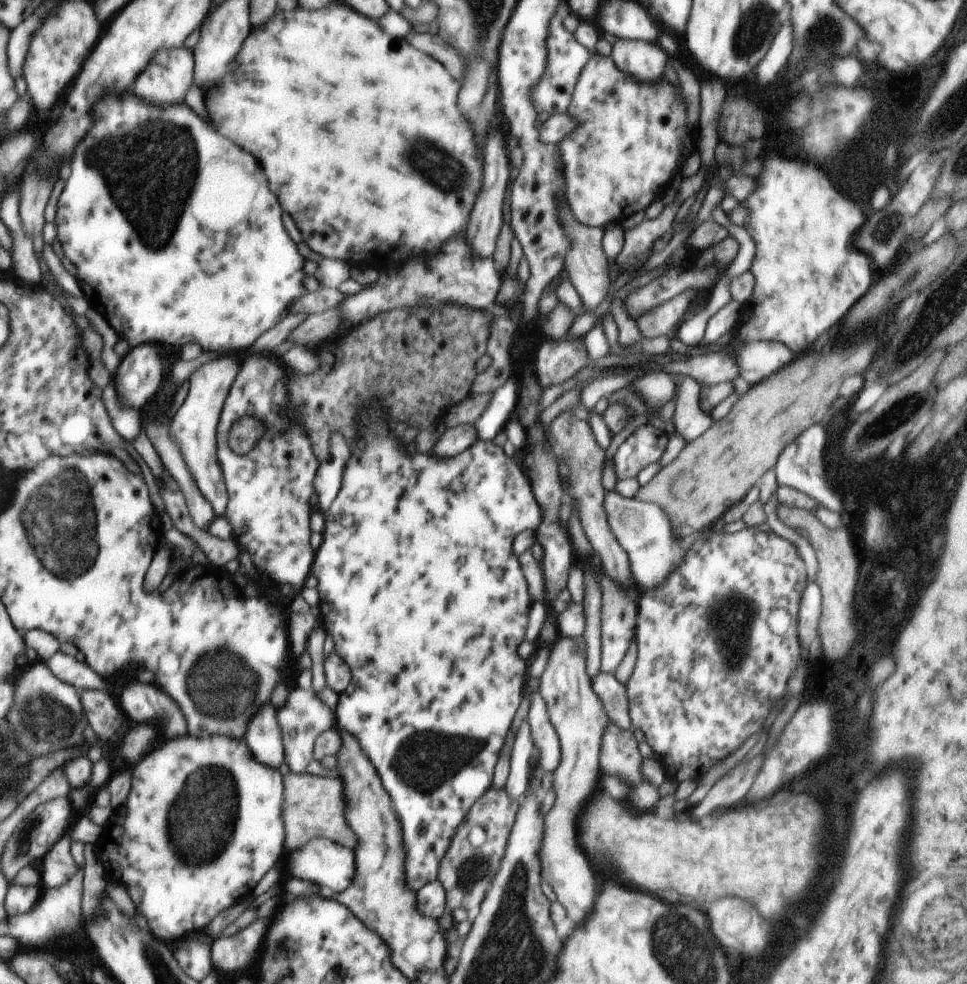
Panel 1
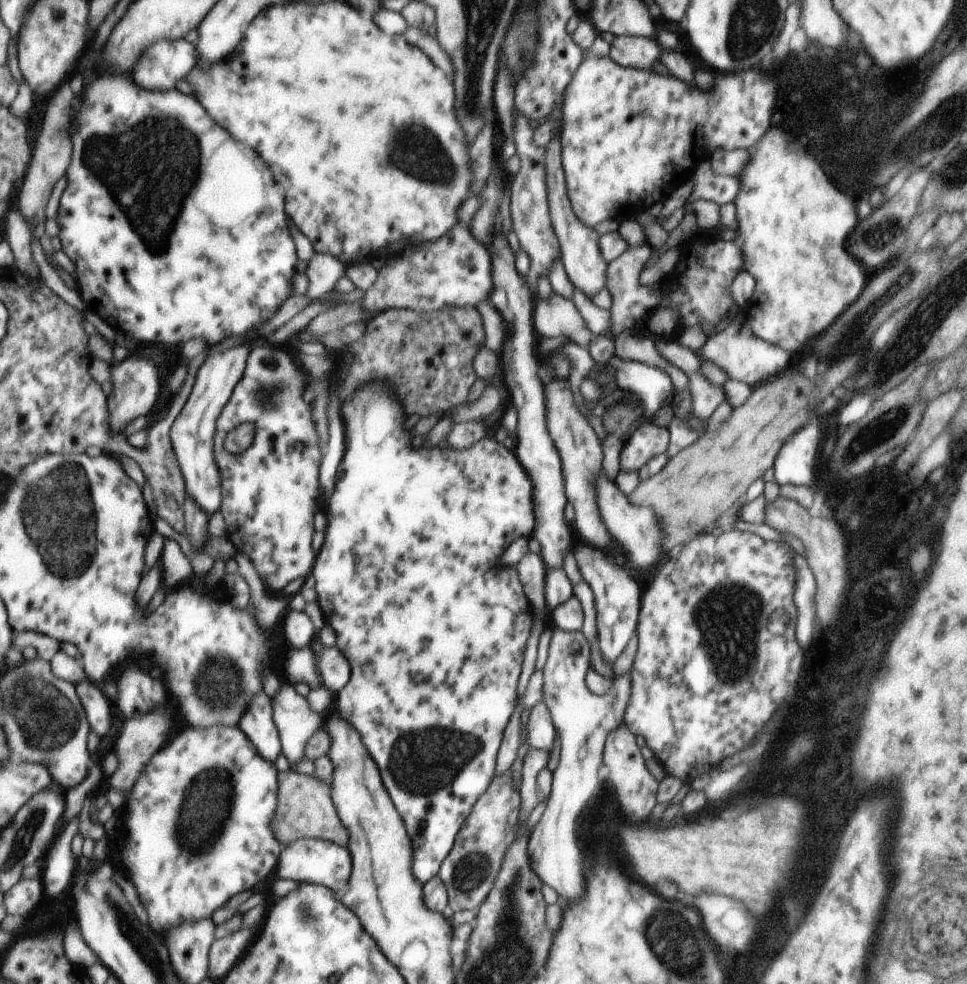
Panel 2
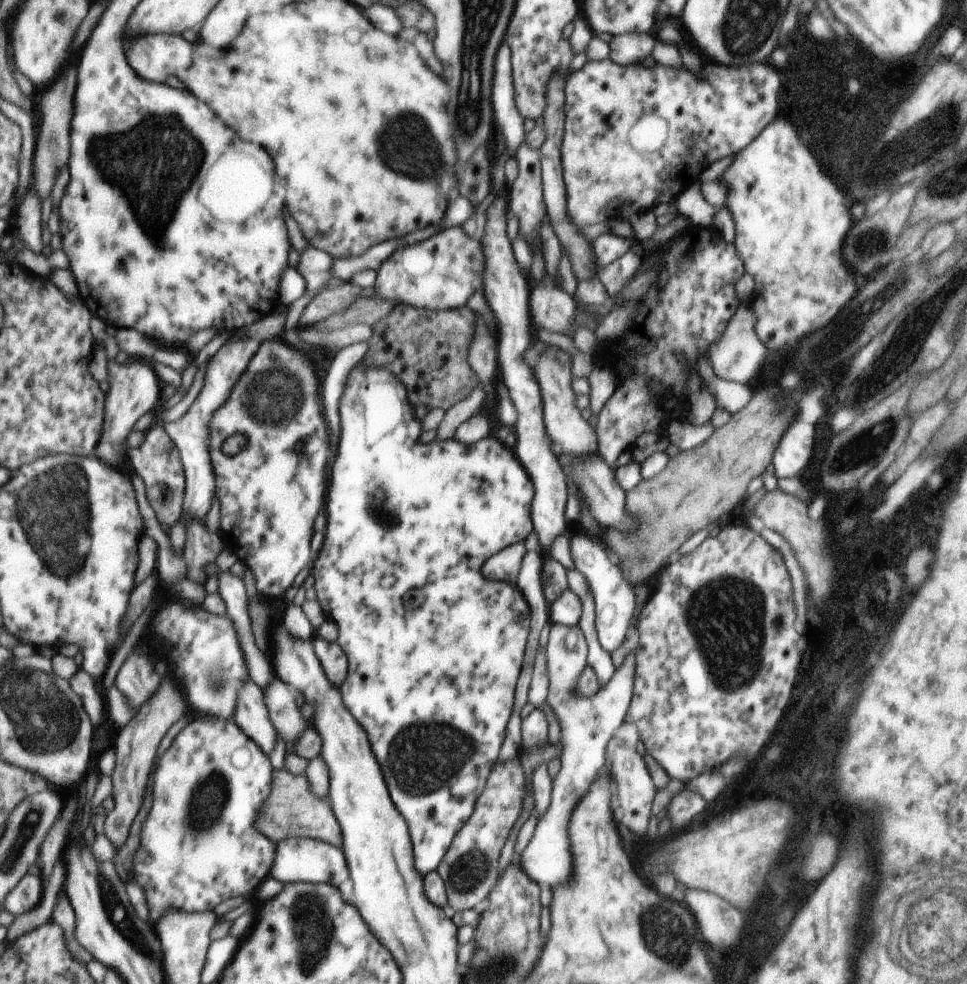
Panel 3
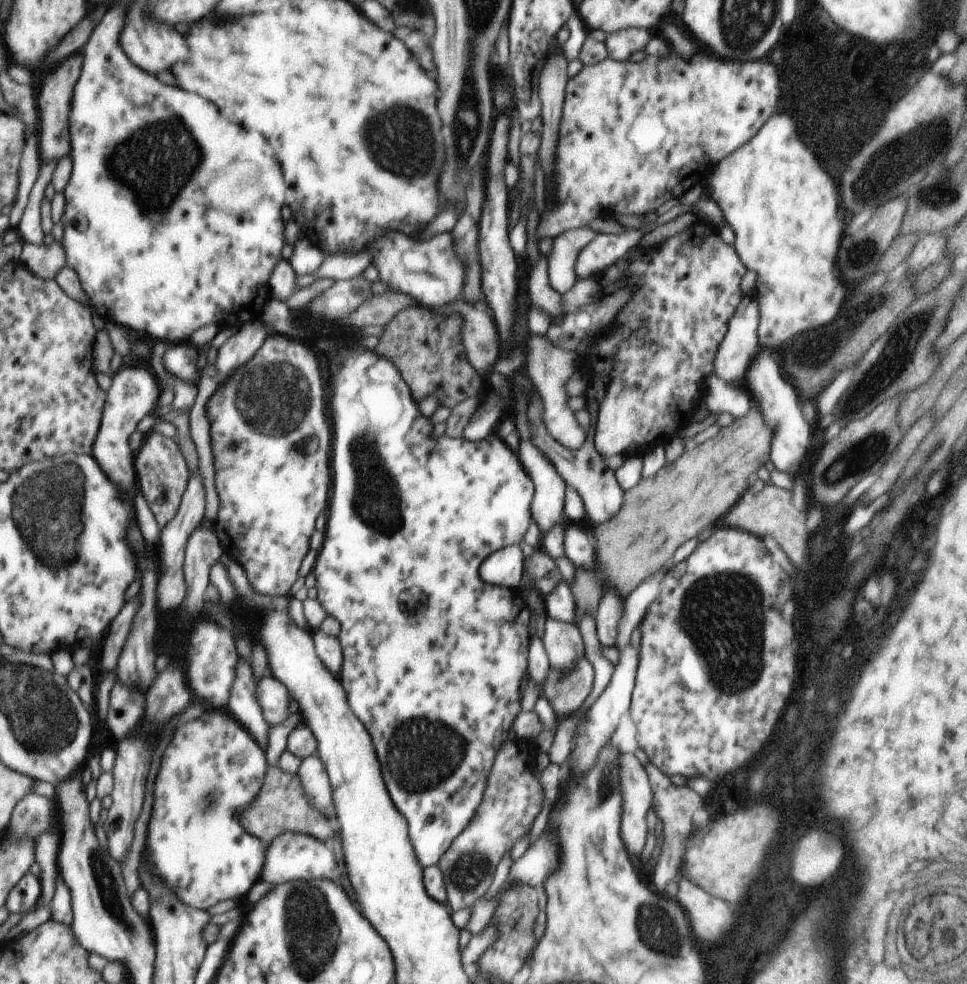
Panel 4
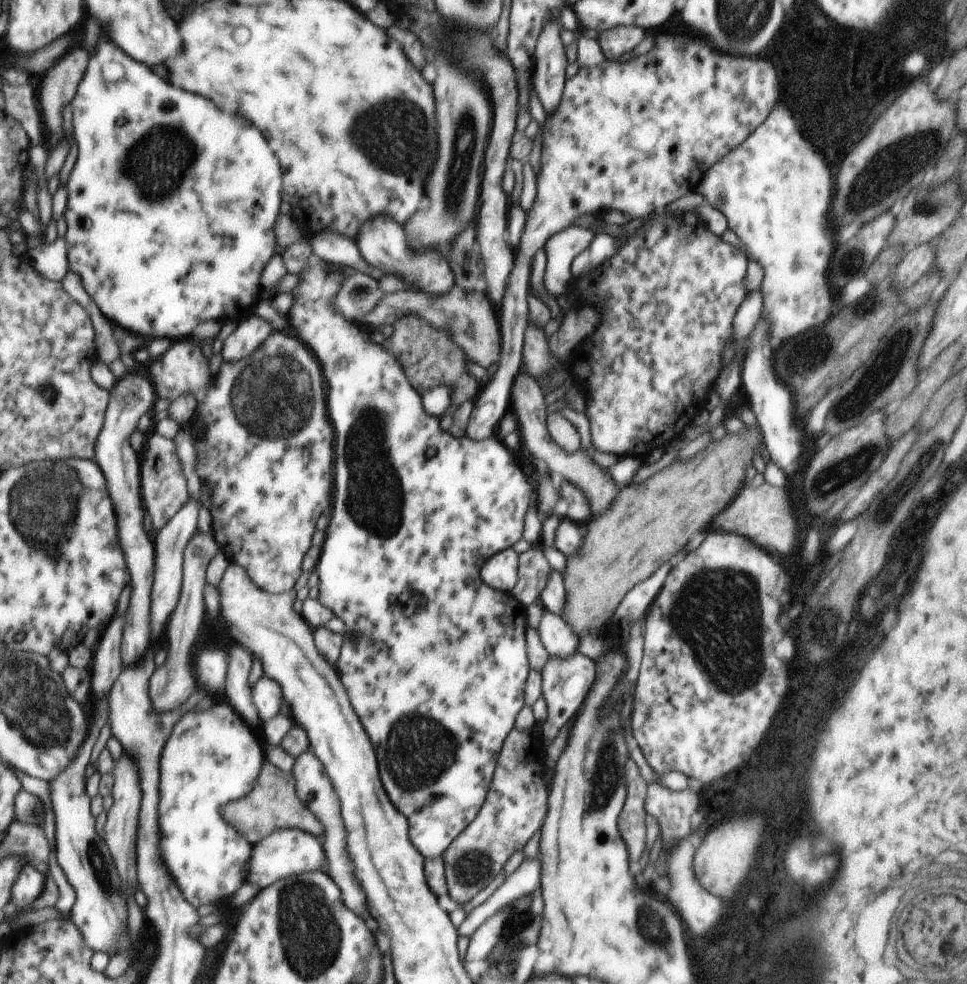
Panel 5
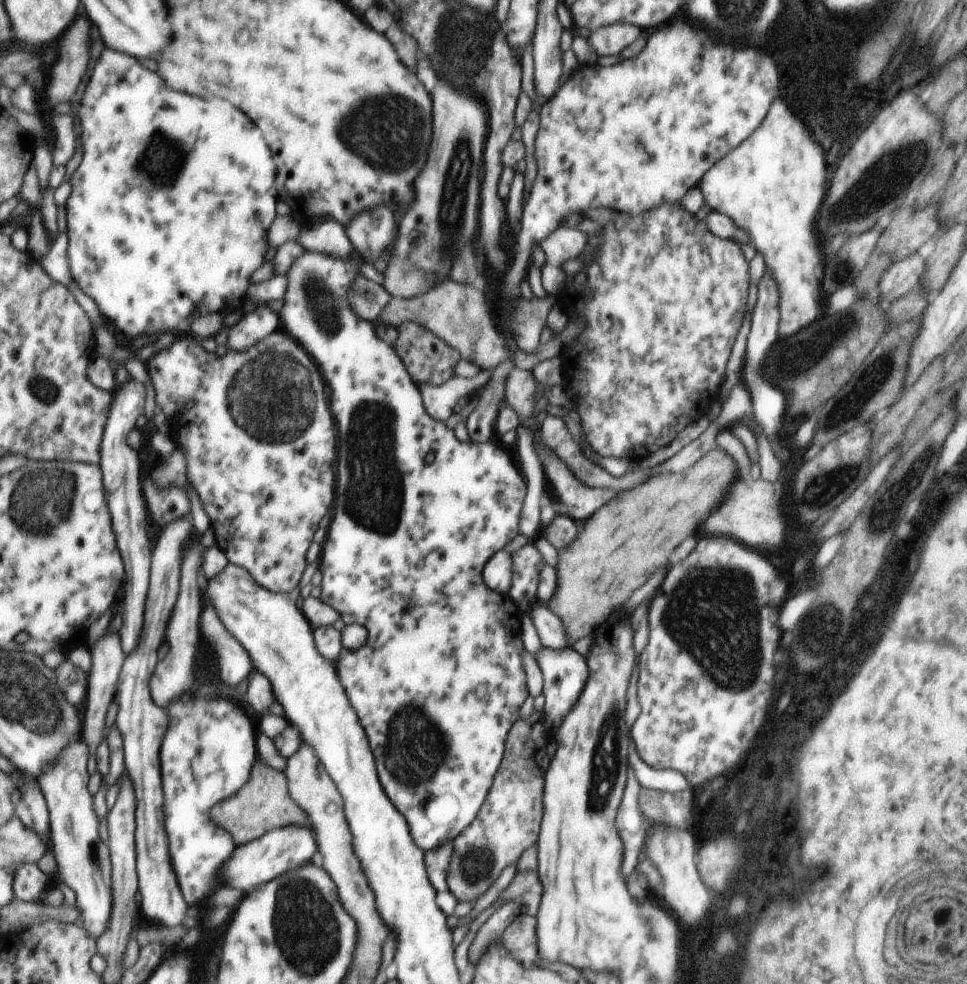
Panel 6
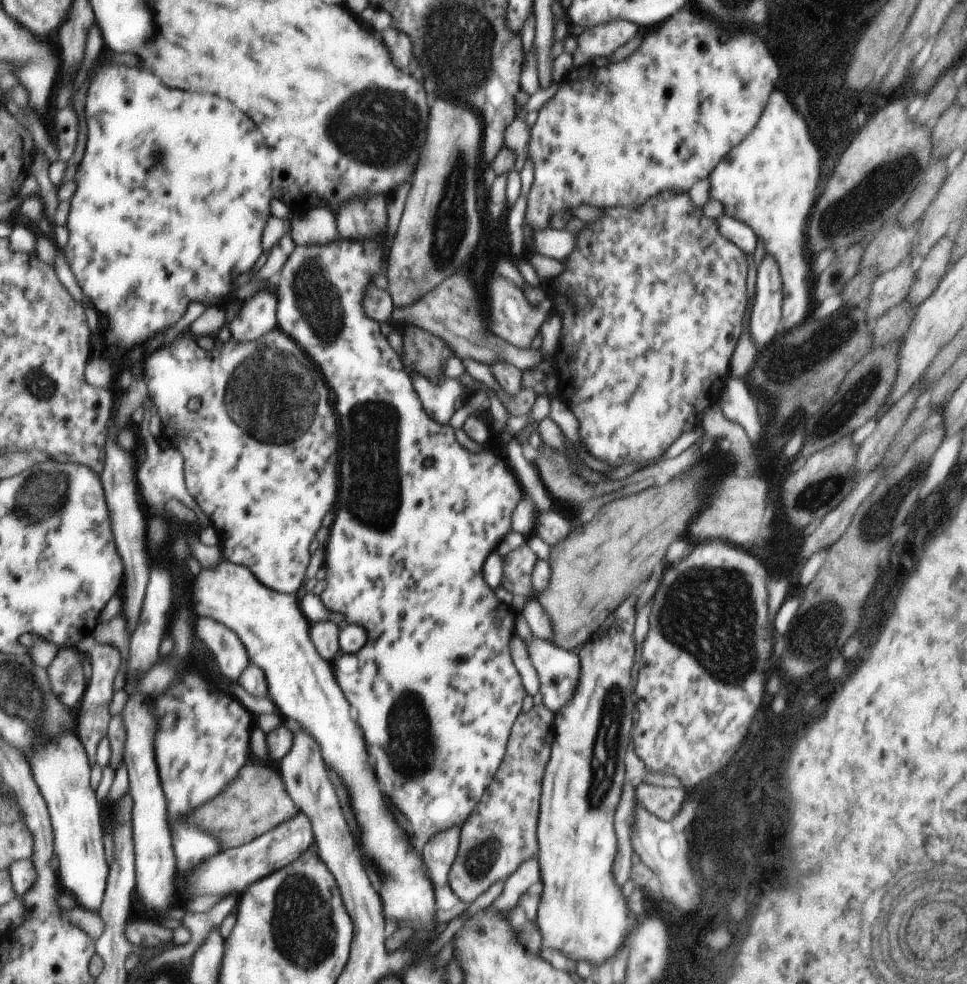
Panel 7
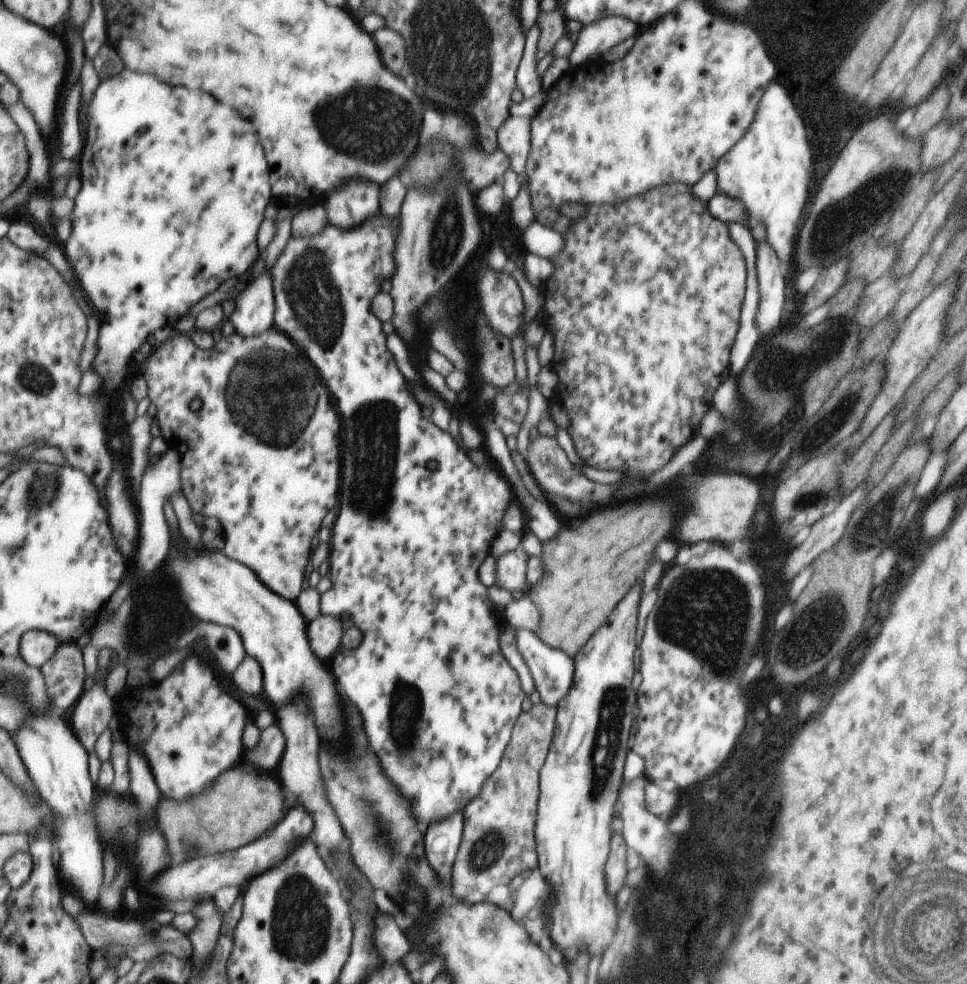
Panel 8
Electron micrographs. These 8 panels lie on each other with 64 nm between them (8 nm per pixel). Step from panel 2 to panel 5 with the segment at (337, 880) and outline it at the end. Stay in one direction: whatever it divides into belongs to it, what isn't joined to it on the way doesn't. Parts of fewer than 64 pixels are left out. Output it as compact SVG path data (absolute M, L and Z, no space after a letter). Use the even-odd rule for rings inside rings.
M284 829L271 834L271 838L265 838L253 846L253 862L249 862L247 870L247 884L253 884L259 889L265 889L277 883L281 878L289 878L293 874L303 874L303 872L313 872L313 870L323 870L323 860L325 860L325 850L323 844L317 836L297 829Z

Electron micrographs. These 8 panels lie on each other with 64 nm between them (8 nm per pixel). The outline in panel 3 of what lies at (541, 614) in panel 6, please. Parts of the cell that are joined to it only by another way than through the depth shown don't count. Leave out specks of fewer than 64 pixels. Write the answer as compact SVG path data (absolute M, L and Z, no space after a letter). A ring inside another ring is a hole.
M550 623L547 645L544 647L545 670L547 670L547 697L545 704L551 708L557 718L561 739L560 768L553 778L549 806L539 818L533 836L516 860L519 868L529 876L537 886L565 886L573 872L571 854L569 854L569 816L573 806L583 800L591 784L605 774L609 768L605 762L605 746L613 737L615 730L622 724L630 704L633 687L634 652L627 654L621 666L615 668L613 676L598 692L589 695L577 694L575 684L586 666L587 646L578 626L567 628Z

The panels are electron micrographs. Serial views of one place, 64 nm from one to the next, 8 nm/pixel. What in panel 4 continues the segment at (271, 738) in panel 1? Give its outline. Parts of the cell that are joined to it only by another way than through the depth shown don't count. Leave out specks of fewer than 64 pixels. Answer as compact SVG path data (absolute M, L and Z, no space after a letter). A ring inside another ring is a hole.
M239 660L237 678L233 682L233 694L229 697L229 710L241 724L253 734L253 738L267 748L269 722L263 716L262 704L257 696L257 682L253 668L247 660Z

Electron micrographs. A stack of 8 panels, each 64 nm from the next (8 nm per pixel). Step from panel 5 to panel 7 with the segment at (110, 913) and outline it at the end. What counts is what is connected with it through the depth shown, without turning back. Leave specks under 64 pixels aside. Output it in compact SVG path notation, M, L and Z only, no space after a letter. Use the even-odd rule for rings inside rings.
M67 730L55 740L41 744L35 750L30 765L53 818L61 882L75 894L79 907L101 912L103 892L109 878L109 864L103 844L103 814L97 794L91 788L88 751L76 730Z

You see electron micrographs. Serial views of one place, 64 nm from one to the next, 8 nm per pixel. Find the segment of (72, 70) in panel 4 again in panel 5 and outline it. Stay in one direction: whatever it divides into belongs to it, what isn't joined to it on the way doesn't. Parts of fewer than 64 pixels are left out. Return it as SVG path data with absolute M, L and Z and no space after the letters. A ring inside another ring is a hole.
M73 46L45 76L41 90L41 104L47 124L53 132L53 142L61 142L65 136L63 108L75 98L81 80L85 78L89 64L89 52L83 46Z

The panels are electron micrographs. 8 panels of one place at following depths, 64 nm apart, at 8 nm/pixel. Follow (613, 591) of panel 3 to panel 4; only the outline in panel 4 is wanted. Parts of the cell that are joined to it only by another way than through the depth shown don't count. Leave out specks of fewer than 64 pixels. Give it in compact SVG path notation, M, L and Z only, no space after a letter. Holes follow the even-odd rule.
M567 526L563 530L563 554L571 560L573 566L591 568L593 566L593 538L589 528L579 526ZM609 590L609 594L605 594L605 606L601 606L601 614L595 616L597 639L602 646L615 646L619 614L621 614L621 600L613 590Z

